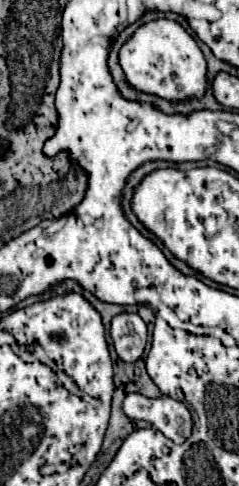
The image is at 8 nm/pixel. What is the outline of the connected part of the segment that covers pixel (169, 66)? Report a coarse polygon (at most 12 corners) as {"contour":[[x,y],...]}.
{"contour":[[177,20],[121,46],[131,88],[169,102],[209,88],[205,56]]}

